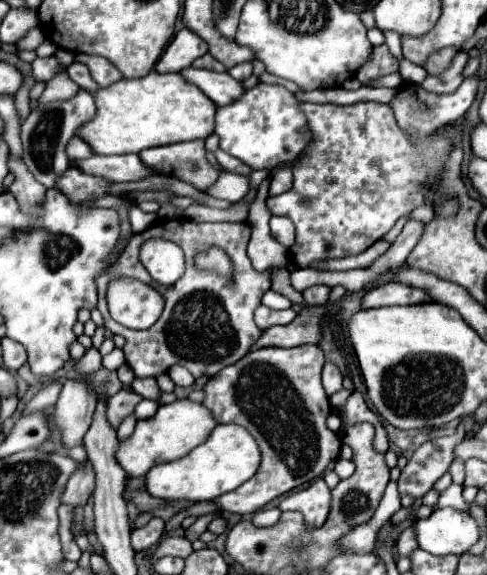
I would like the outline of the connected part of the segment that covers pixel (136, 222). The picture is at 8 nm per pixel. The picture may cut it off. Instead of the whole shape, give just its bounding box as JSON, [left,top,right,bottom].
[128,205,160,234]

